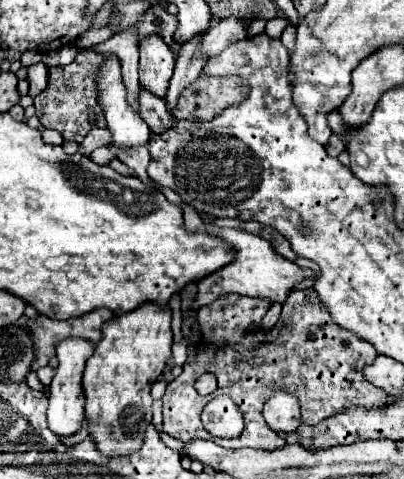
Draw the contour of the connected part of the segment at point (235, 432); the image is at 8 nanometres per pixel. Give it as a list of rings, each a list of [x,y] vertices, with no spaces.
[[[216,396],[204,406],[202,424],[218,438],[238,438],[244,432],[244,416],[228,396]]]

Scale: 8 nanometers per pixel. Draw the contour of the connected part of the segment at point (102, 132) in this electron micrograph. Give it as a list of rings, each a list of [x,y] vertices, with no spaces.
[[[92,128],[86,138],[78,144],[78,152],[82,152],[84,156],[90,156],[90,152],[98,146],[110,144],[110,132],[106,132],[106,128]]]

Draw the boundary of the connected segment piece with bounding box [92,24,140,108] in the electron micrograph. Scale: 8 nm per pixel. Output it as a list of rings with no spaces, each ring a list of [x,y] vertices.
[[[136,24],[114,34],[110,40],[94,46],[92,52],[100,52],[100,54],[118,52],[118,58],[124,68],[122,78],[124,78],[130,102],[134,104],[134,108],[138,108],[136,106],[136,94],[138,94],[136,88],[140,88],[140,82],[138,82],[138,28],[136,28]]]

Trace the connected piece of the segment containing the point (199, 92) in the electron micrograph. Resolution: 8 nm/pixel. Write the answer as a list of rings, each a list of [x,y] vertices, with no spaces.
[[[198,76],[198,82],[186,88],[178,106],[172,111],[175,119],[210,120],[228,104],[240,102],[242,90],[238,78],[208,78]]]

